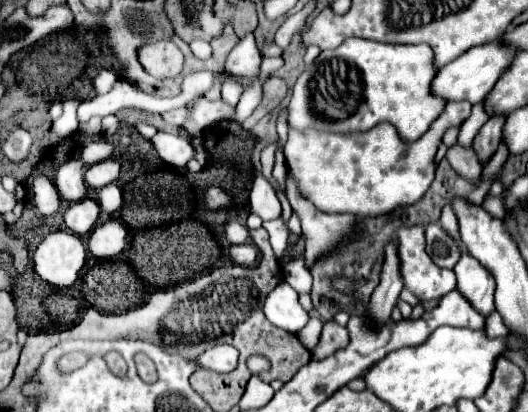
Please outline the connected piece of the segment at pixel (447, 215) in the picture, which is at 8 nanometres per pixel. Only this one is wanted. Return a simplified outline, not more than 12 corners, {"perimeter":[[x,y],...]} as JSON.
{"perimeter":[[450,204],[442,208],[440,224],[460,242],[458,220]]}

